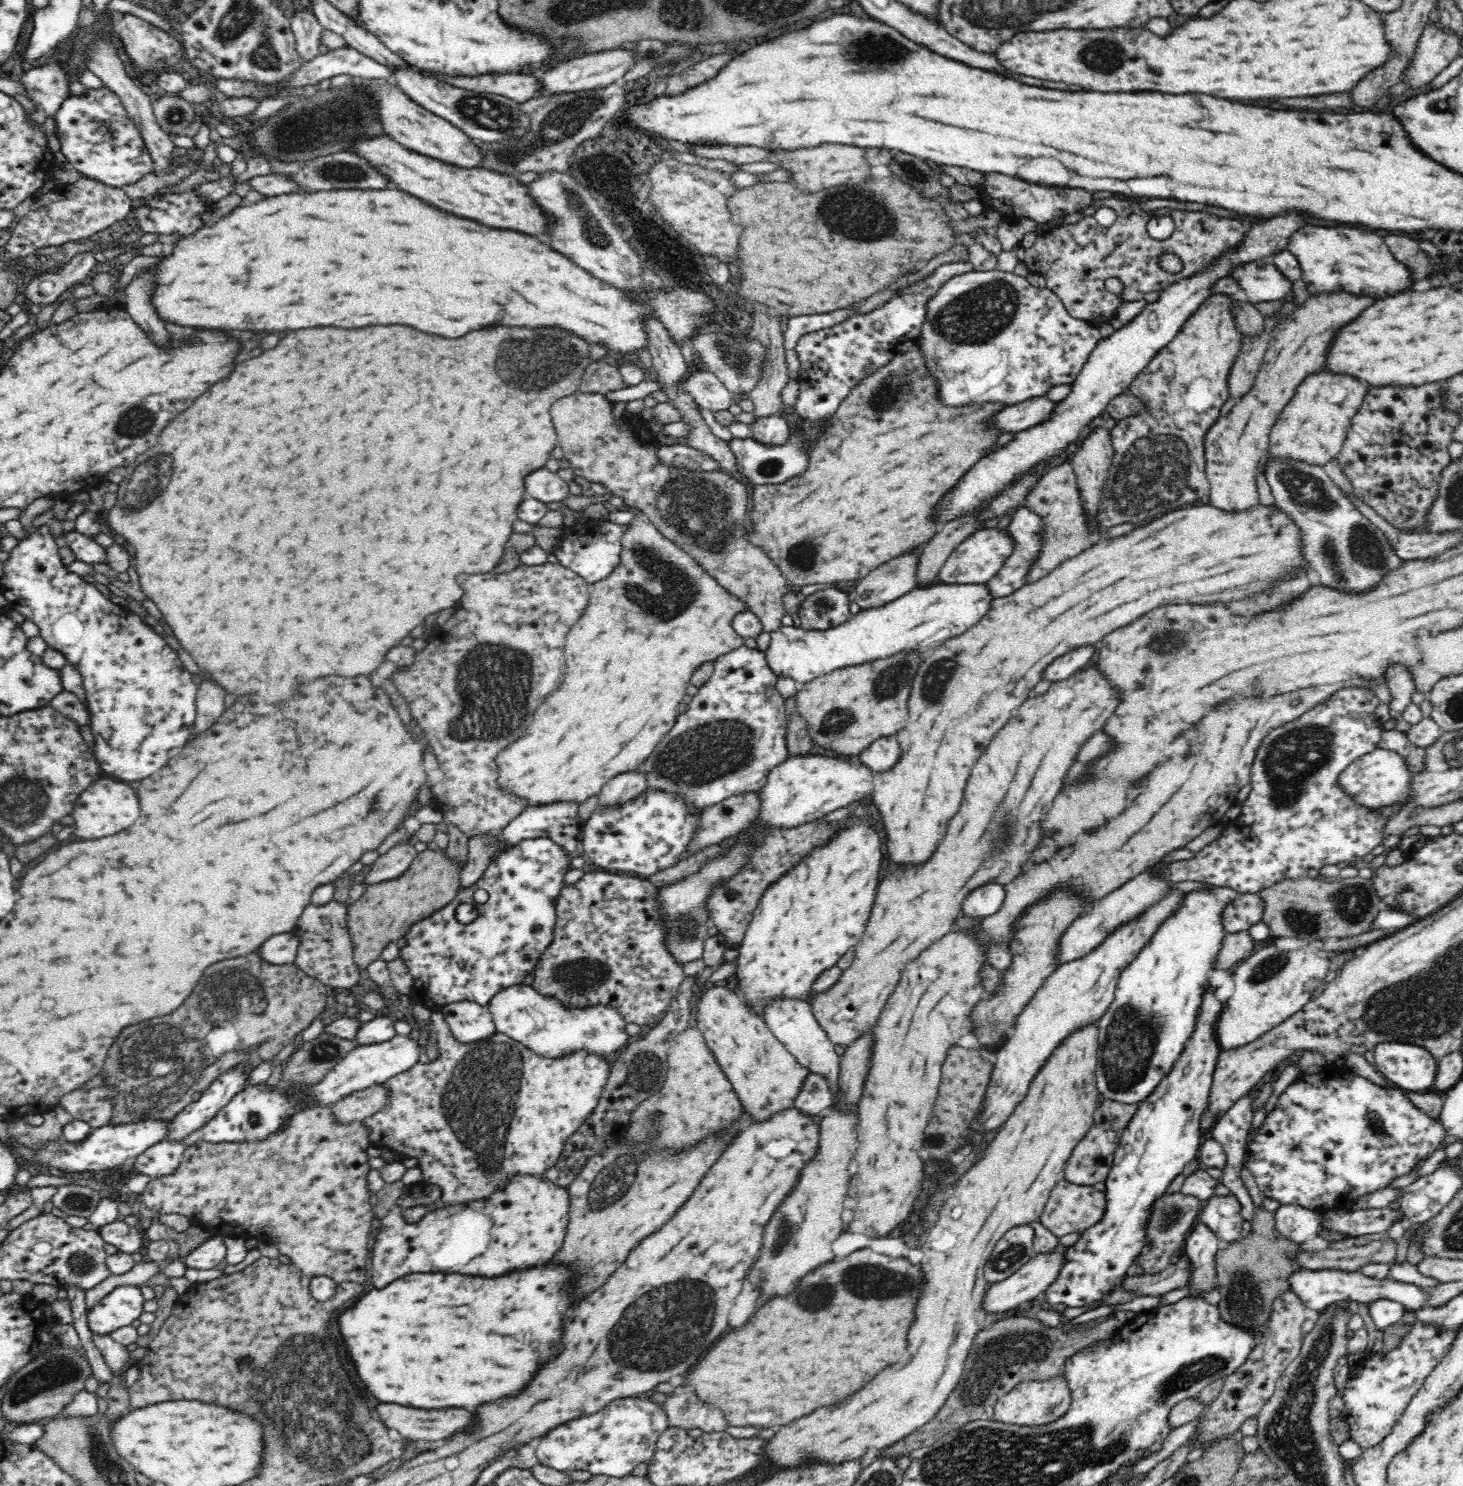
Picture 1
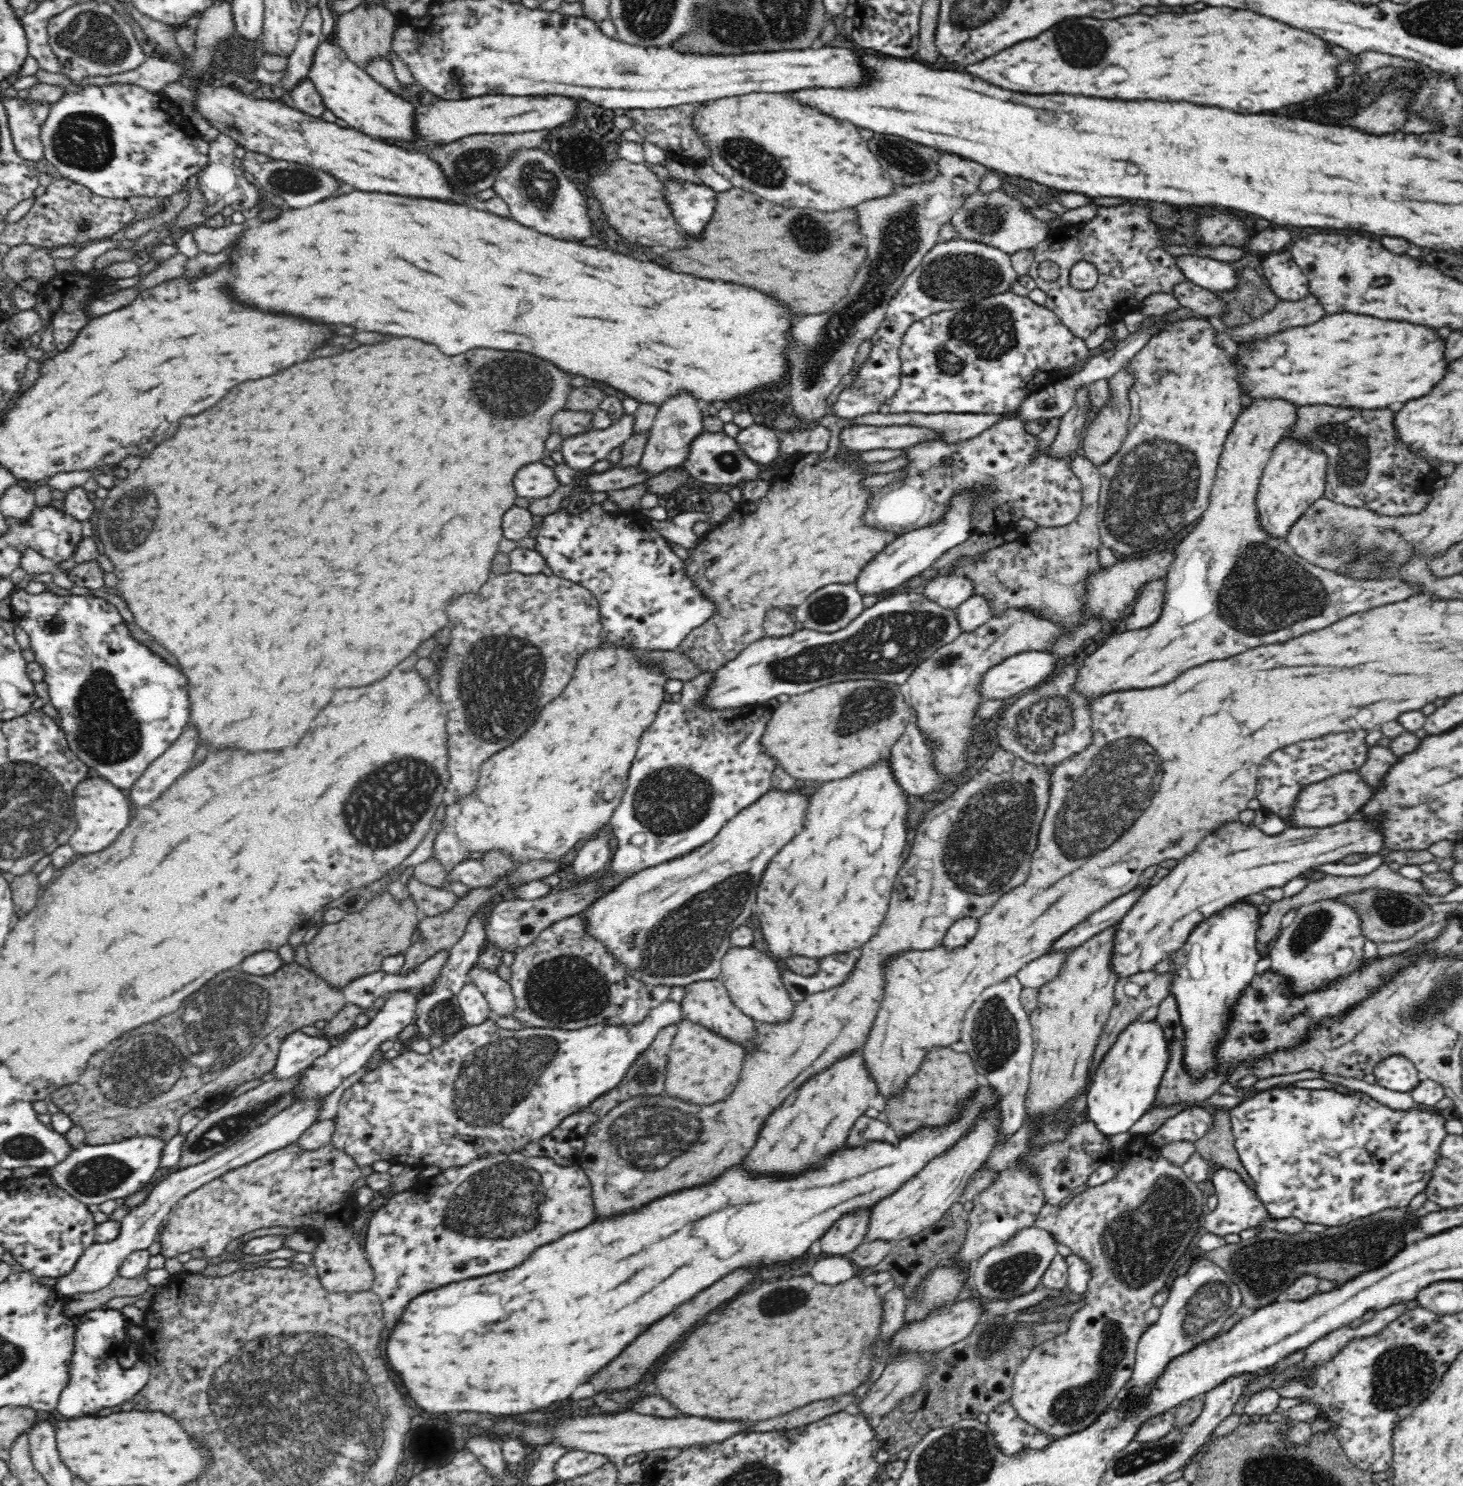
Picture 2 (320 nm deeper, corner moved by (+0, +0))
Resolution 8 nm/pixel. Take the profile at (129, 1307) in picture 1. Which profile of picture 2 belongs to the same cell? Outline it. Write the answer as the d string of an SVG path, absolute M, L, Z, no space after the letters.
M100 1308L90 1310L74 1321L74 1353L71 1357L71 1372L68 1385L58 1398L56 1411L66 1419L90 1418L99 1416L98 1410L121 1407L124 1402L132 1401L134 1396L150 1380L149 1364L138 1360L132 1368L125 1369L120 1364L112 1366L110 1354L114 1348L126 1342L128 1323L116 1309Z

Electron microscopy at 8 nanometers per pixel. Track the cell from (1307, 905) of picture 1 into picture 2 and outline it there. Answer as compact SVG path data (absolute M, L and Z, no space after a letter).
M1364 890L1364 892L1340 896L1336 900L1344 901L1358 911L1364 937L1377 944L1397 943L1413 938L1437 920L1436 913L1431 910L1431 906L1424 903L1419 896L1412 894L1401 894L1390 890Z

